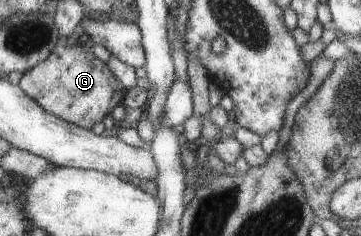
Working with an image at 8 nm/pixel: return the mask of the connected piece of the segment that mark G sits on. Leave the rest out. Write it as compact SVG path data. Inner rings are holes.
M61 37L57 48L45 61L22 75L19 87L46 113L91 130L94 123L102 122L114 107L123 103L127 89L114 77L109 65L100 61L92 51L86 51L78 44L67 45L67 42L68 38Z

